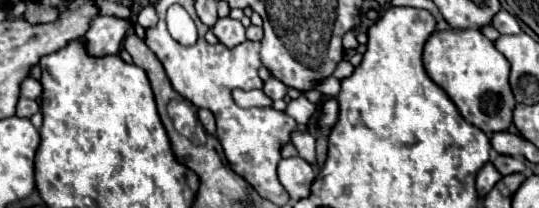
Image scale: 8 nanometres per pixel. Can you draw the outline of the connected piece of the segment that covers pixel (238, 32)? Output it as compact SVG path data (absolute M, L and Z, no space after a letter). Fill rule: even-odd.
M219 18L215 26L211 26L211 32L227 48L235 48L245 40L245 28L241 26L239 20L231 20L231 18Z

